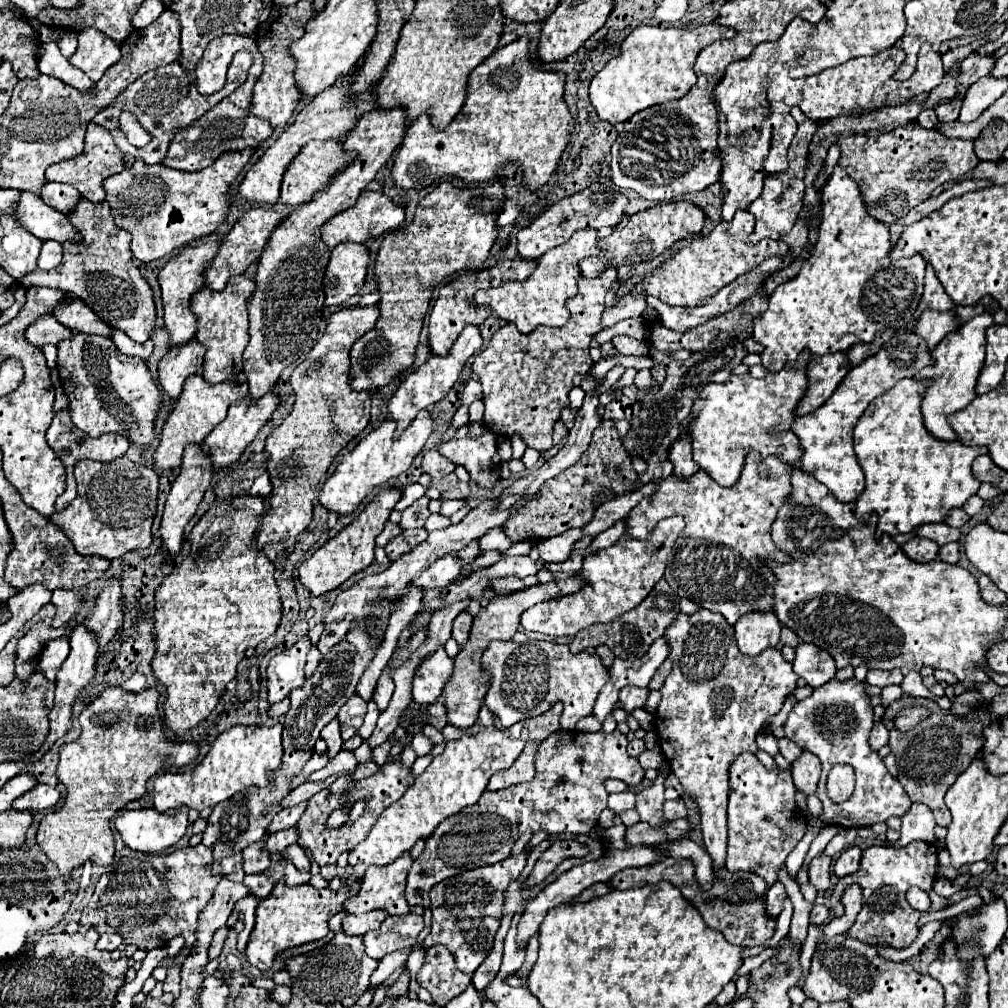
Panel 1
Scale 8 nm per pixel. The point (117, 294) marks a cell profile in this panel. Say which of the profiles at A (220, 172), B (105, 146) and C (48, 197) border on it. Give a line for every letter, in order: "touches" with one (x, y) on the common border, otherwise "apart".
A: touches (122, 228)
B: touches (93, 201)
C: touches (76, 208)

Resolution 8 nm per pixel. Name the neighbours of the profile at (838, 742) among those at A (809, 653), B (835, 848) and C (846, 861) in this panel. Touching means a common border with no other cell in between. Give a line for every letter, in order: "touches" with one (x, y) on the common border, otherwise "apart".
A: touches (824, 683)
B: touches (849, 827)
C: apart

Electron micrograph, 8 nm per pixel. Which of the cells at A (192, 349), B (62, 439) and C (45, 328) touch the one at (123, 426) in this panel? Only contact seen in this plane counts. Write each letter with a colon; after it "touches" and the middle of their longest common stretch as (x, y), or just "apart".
A: touches (159, 387)
B: touches (88, 433)
C: touches (66, 340)

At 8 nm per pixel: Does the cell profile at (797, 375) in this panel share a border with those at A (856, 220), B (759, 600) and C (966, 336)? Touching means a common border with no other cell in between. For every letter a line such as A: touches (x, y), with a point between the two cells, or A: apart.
A: touches (777, 371)
B: touches (742, 467)
C: apart

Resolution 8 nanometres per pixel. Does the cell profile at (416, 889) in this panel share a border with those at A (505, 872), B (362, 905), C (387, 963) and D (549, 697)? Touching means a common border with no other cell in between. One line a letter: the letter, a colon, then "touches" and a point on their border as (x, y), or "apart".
A: touches (462, 872)
B: touches (405, 886)
C: apart
D: touches (568, 730)

